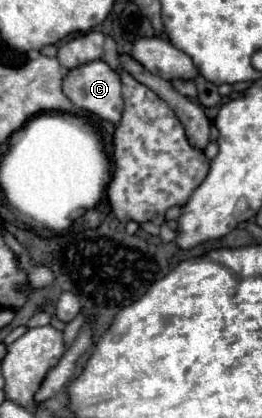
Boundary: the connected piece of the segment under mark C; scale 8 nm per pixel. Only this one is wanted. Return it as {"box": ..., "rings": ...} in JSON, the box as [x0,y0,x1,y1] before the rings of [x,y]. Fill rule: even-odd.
{"box":[63,61,123,123],"rings":[[[89,61],[81,67],[75,67],[67,73],[63,79],[63,91],[65,95],[81,109],[87,109],[101,119],[107,119],[111,123],[117,123],[123,113],[123,99],[121,99],[121,77],[117,71],[113,71],[105,61]]]}

